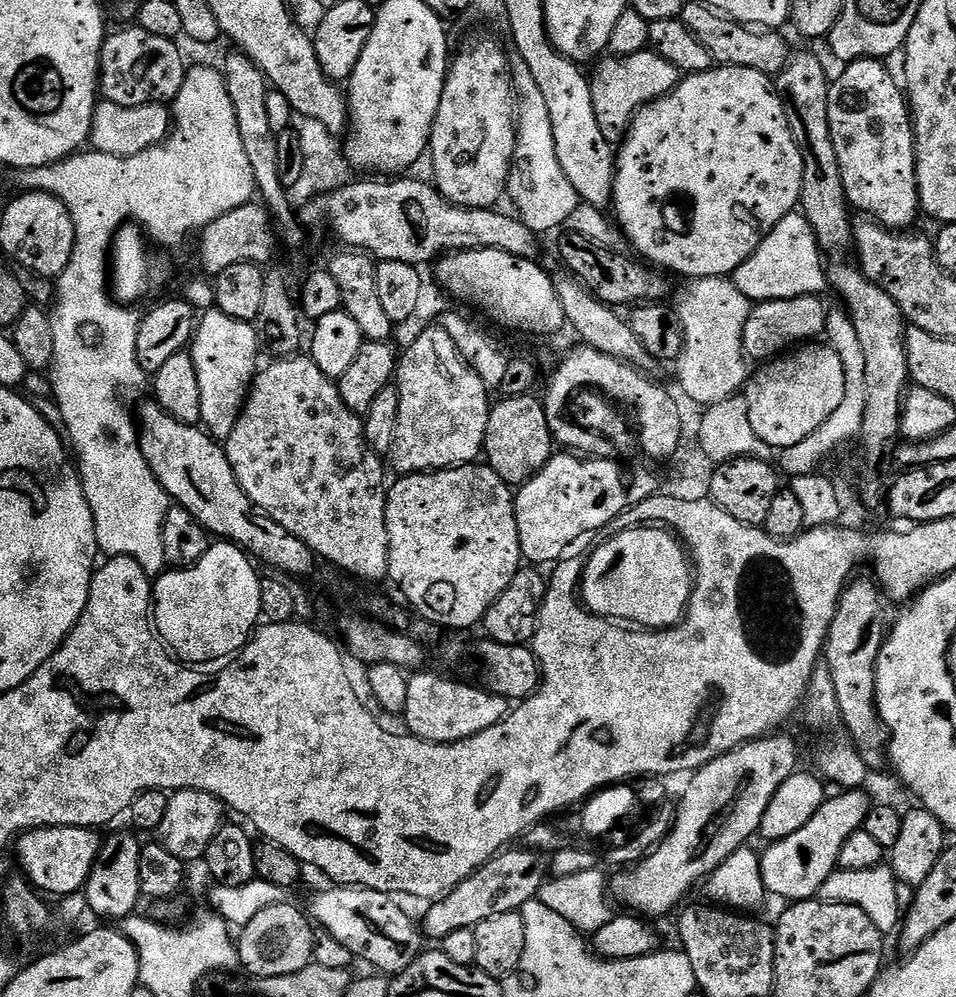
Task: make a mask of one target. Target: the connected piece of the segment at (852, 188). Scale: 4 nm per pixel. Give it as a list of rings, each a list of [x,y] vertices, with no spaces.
[[[876,58],[867,60],[854,60],[847,65],[848,68],[840,77],[833,79],[828,86],[828,117],[830,118],[830,138],[834,142],[834,154],[838,154],[838,170],[842,174],[842,186],[848,199],[849,205],[856,208],[865,217],[871,218],[877,224],[882,224],[886,228],[893,230],[908,230],[913,227],[912,224],[920,212],[920,199],[916,189],[916,134],[912,131],[912,118],[910,115],[910,105],[906,99],[906,92],[903,87],[883,68],[881,61]]]

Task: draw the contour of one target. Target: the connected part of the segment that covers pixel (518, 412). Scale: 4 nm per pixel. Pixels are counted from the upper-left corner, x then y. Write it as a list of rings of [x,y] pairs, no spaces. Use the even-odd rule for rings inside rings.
[[[535,395],[509,396],[500,398],[491,405],[486,422],[486,438],[484,439],[483,459],[489,468],[510,486],[524,484],[554,454],[554,441],[550,426],[547,425],[546,410],[543,403]]]

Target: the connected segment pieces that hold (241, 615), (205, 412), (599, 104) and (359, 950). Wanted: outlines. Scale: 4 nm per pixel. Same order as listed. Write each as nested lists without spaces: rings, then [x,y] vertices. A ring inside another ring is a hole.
[[[212,542],[192,567],[168,570],[155,577],[152,589],[155,631],[185,665],[208,666],[204,664],[211,660],[227,661],[252,639],[262,620],[262,576],[256,573],[255,567],[243,548],[227,542]]]
[[[218,310],[211,311],[199,317],[190,351],[198,374],[200,424],[213,440],[223,442],[234,430],[240,411],[244,409],[248,390],[258,371],[256,356],[261,355],[261,350],[256,329],[249,321],[230,318]]]
[[[651,50],[629,56],[609,55],[607,59],[601,59],[595,65],[596,73],[591,73],[590,83],[594,98],[594,118],[598,118],[598,130],[602,130],[608,144],[616,146],[624,139],[636,114],[647,104],[652,104],[668,92],[674,91],[680,85],[682,73],[670,62],[666,62],[666,58]]]
[[[328,886],[325,892],[320,892],[312,901],[309,902],[306,912],[309,917],[323,931],[329,932],[334,938],[338,938],[338,942],[342,942],[342,946],[346,946],[346,950],[352,952],[353,957],[357,961],[365,960],[368,964],[373,964],[375,971],[380,974],[395,974],[406,970],[406,966],[410,966],[410,962],[414,962],[420,956],[422,951],[422,932],[416,924],[395,904],[393,897],[386,892],[378,890],[370,890],[369,888],[361,888],[359,886]]]

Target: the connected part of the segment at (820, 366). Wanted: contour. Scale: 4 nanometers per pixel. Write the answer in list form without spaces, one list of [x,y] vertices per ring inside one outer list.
[[[809,342],[757,368],[760,369],[755,369],[746,385],[750,426],[773,450],[789,448],[802,442],[802,438],[810,438],[838,410],[842,394],[846,394],[842,358],[824,342]]]

